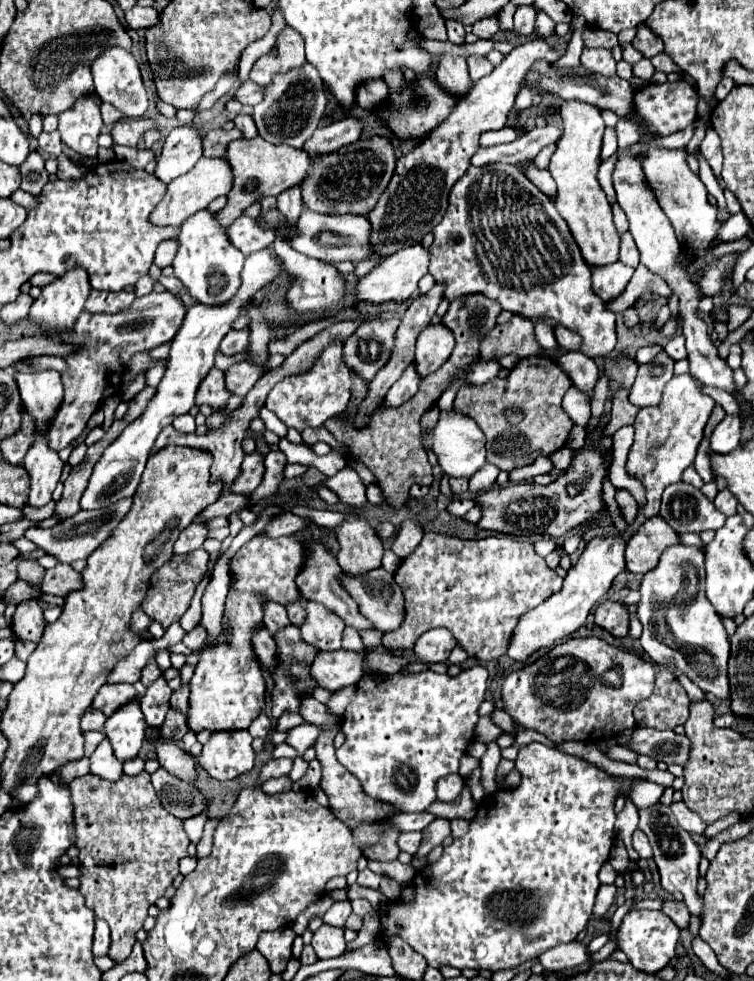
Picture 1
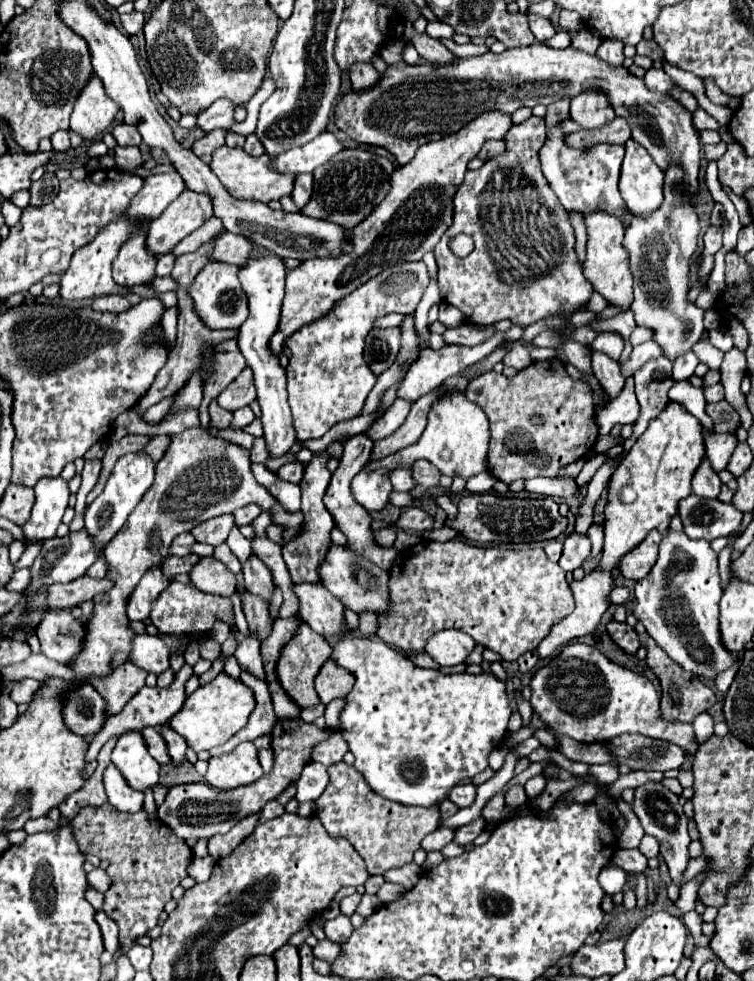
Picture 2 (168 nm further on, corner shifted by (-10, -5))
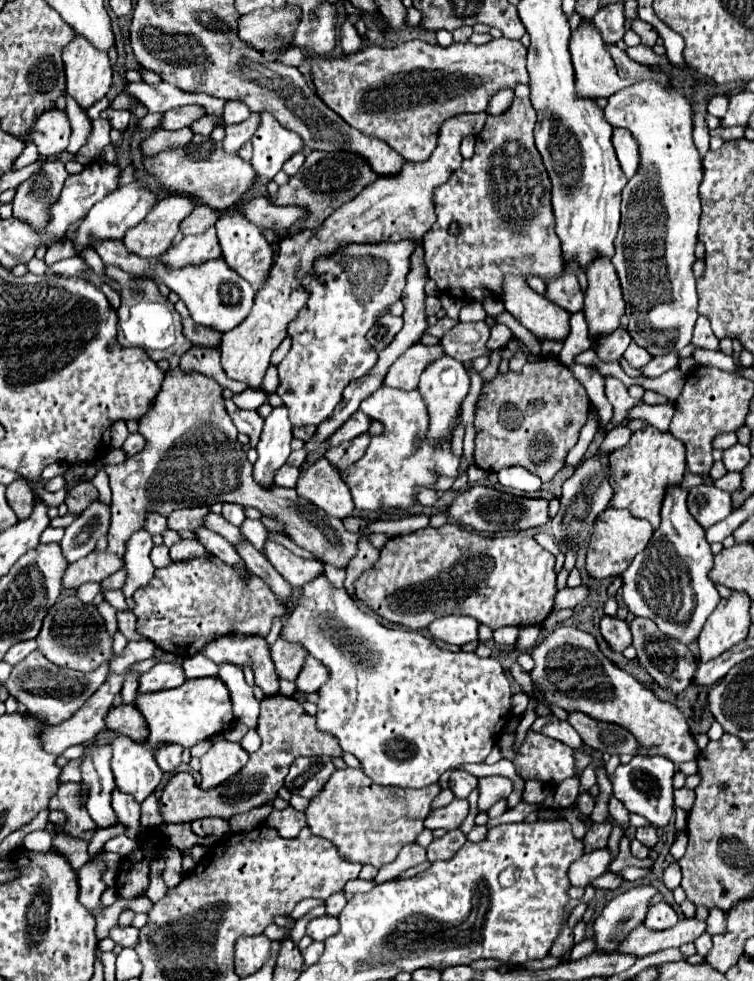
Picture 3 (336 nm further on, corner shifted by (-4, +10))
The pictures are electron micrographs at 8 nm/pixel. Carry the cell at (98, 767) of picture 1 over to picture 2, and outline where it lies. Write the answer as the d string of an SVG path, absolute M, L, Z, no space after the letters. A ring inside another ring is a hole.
M110 765L104 773L104 787L108 795L108 803L114 805L122 813L138 813L144 805L144 795L134 791L124 783L124 777L120 777L120 771Z

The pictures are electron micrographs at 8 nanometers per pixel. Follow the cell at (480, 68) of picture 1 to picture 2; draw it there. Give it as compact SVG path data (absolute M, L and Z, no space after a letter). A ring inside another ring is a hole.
M428 21L428 27L426 27L426 33L434 39L446 39L446 37L452 37L454 35L454 29L446 23L440 23L440 21Z

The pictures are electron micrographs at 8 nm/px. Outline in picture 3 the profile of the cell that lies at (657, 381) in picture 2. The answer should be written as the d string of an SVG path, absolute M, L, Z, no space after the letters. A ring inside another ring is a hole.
M630 342L628 350L624 352L624 358L626 358L628 364L634 366L634 368L644 368L644 366L652 360L652 356L650 356L644 348L640 348L636 342Z

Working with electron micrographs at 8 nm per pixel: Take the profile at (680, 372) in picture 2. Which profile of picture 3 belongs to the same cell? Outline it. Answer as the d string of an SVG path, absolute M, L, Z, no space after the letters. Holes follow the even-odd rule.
M670 352L670 354L664 354L664 356L654 356L650 360L650 364L646 364L646 368L642 368L642 372L648 376L648 378L656 378L672 368L678 368L678 352Z

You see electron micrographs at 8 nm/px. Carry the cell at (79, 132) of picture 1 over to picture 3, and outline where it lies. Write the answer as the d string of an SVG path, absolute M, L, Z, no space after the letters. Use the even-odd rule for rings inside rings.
M76 36L62 52L62 60L66 66L66 94L78 102L82 110L90 108L94 102L104 98L112 86L112 66L106 52L98 52L88 40Z

